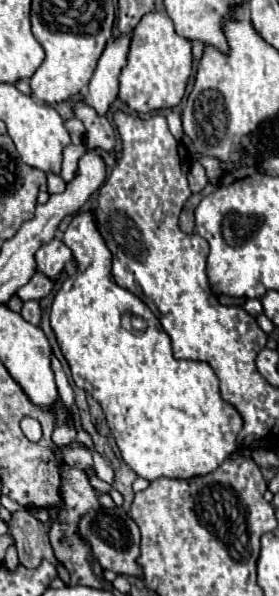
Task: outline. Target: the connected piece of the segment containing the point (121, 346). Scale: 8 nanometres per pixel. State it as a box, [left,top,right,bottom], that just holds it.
[50,211,242,481]

